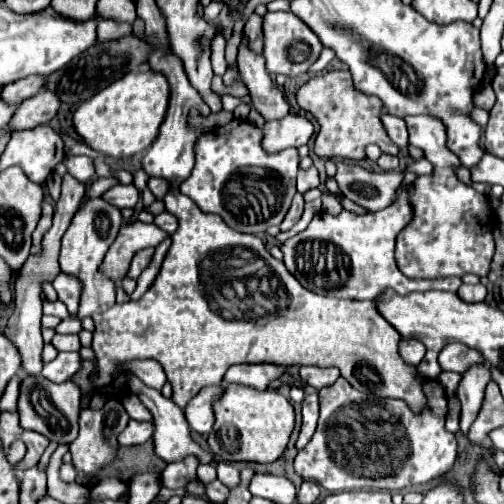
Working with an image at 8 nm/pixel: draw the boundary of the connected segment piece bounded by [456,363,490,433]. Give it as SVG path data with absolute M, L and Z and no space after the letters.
M484 363L472 365L462 373L462 379L460 379L460 385L456 391L458 399L462 403L462 415L460 415L462 433L468 433L470 425L478 417L488 381L490 381L490 369Z

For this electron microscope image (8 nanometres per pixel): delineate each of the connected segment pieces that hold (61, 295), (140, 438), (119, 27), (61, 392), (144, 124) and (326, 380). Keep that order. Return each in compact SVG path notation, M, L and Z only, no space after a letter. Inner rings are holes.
M58 273L58 277L52 281L52 285L58 293L58 299L68 307L70 317L76 315L82 292L81 282L74 276Z
M130 421L128 427L120 433L118 441L120 445L142 445L154 435L154 423L140 423L140 421Z
M98 21L98 41L118 39L122 35L132 33L132 27L128 23L116 23L116 21Z
M26 377L20 387L20 401L18 401L20 425L24 429L42 433L50 441L58 445L70 445L78 437L78 417L80 417L80 389L72 383L52 383L40 377Z
M152 69L132 71L84 101L74 113L74 127L84 141L110 157L130 157L144 153L156 139L158 127L162 125L168 109L168 81L162 73Z
M300 367L300 377L312 385L314 389L322 389L322 387L328 387L332 385L338 377L340 377L340 371L336 367Z

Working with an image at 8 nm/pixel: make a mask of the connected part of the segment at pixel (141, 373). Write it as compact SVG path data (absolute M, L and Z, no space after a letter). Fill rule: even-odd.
M134 361L130 367L132 371L136 371L138 379L144 381L148 387L158 389L158 391L164 387L166 377L164 377L162 367L156 361Z

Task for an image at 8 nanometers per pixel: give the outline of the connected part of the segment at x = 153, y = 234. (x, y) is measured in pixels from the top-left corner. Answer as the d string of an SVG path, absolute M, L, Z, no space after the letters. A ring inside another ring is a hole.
M136 221L132 225L122 225L116 241L108 249L108 253L100 265L100 271L110 281L120 283L130 269L130 261L132 261L134 253L144 247L160 245L160 241L164 241L164 237L168 237L168 233L158 229L154 223L148 225L148 223Z

